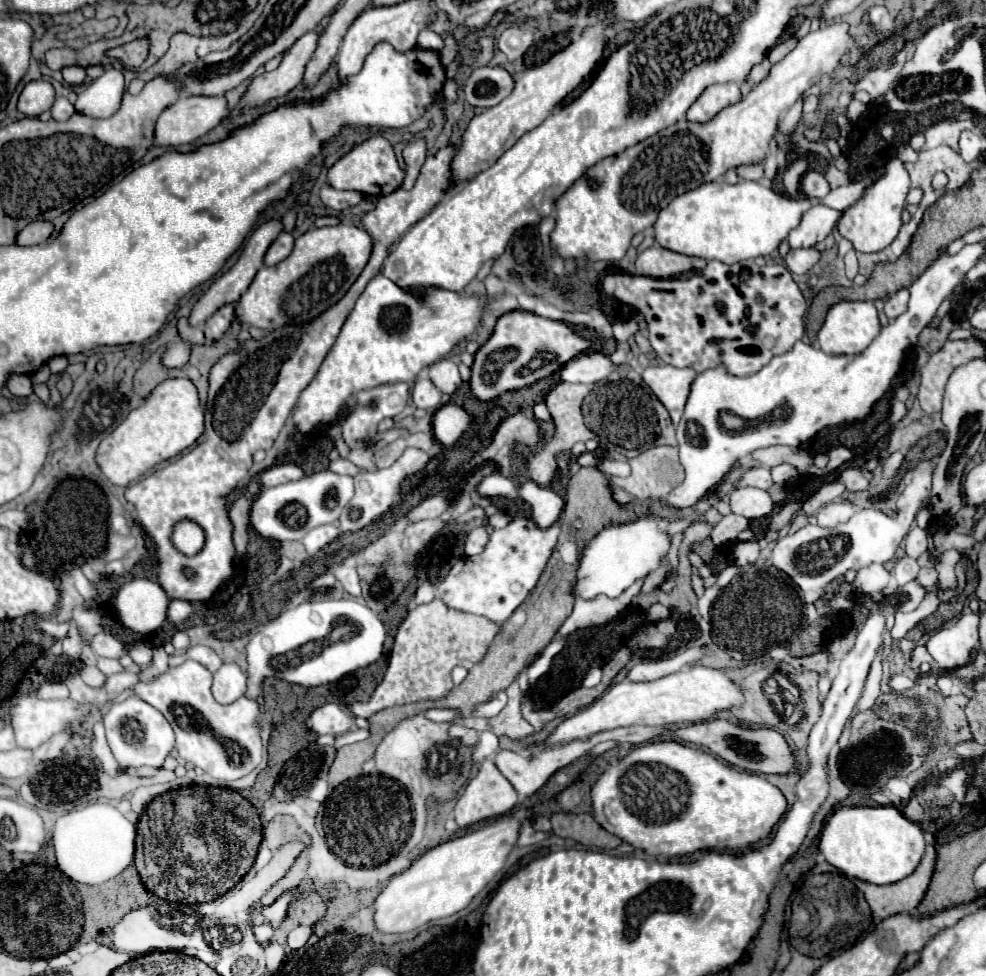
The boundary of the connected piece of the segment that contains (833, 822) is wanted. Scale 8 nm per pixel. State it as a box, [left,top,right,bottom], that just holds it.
[820,806,924,884]

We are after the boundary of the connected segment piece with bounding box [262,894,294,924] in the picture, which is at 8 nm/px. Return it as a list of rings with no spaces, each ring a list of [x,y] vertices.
[[[282,894],[274,904],[266,906],[266,908],[262,910],[262,914],[266,916],[266,920],[270,920],[272,924],[280,924],[280,922],[286,918],[288,904],[290,904],[290,900],[292,900],[292,898],[294,898],[292,894]]]

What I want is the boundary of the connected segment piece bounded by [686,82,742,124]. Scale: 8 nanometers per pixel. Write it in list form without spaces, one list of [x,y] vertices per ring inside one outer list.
[[[726,82],[726,84],[712,84],[708,86],[698,100],[690,106],[686,118],[690,122],[708,122],[712,120],[720,110],[724,110],[730,104],[736,104],[742,100],[740,86],[736,82]]]

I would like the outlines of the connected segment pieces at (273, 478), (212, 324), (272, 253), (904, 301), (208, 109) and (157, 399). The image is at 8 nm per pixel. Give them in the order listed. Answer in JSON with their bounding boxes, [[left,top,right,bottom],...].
[[262,463,304,486],[204,304,234,342],[264,232,294,266],[884,290,908,320],[156,96,228,148],[96,378,204,486]]

